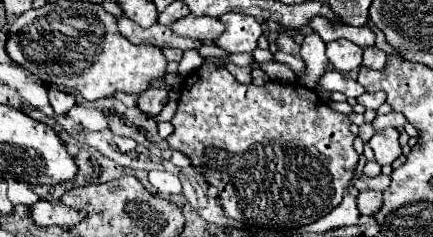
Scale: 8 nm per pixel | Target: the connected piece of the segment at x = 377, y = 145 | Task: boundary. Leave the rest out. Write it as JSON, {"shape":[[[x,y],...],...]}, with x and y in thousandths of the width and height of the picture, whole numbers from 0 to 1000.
{"shape":[[[889,536],[871,553],[857,586],[852,612],[866,646],[866,671],[875,696],[903,696],[921,654],[926,654],[926,612],[921,612],[921,553],[912,536]]]}

